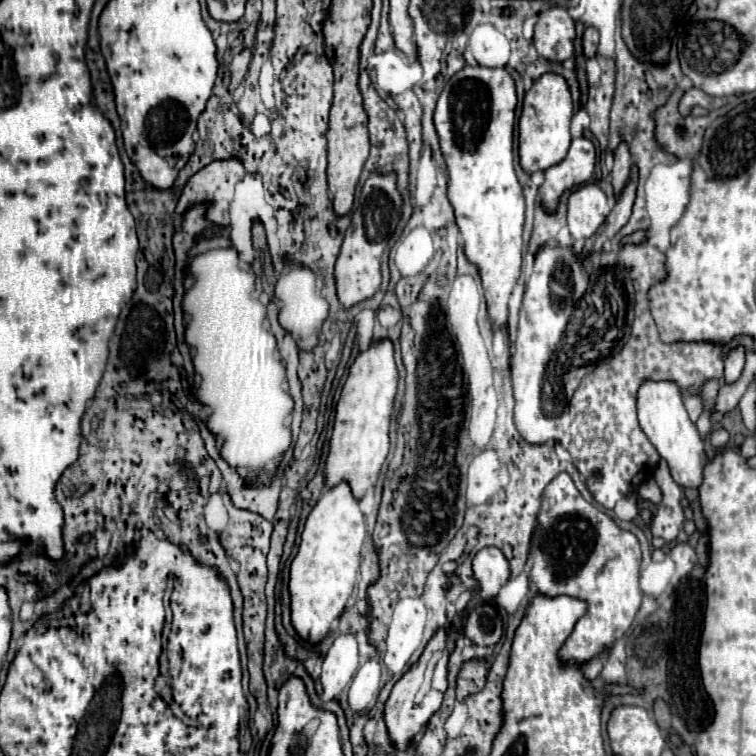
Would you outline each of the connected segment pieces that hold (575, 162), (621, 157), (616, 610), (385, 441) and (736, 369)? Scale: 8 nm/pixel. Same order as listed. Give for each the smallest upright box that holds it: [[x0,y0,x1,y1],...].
[[539,137,595,211],[611,141,631,193],[529,473,641,663],[325,339,399,499],[725,347,747,383]]

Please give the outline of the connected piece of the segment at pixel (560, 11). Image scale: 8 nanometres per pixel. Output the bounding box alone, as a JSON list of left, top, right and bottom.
[533,7,575,61]

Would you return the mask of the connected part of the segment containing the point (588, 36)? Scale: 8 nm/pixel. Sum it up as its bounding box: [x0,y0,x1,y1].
[583,27,599,57]

